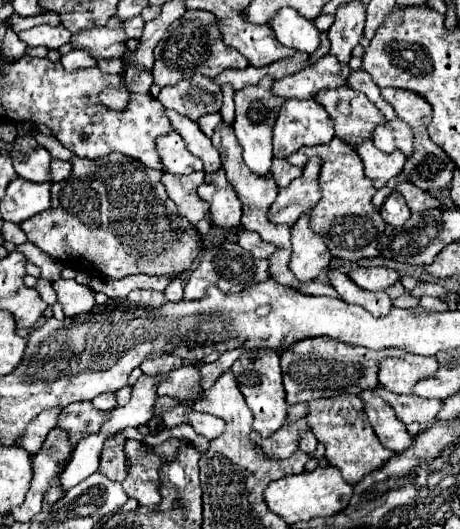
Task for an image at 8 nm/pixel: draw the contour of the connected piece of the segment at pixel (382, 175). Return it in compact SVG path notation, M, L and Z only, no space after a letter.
M370 140L362 142L356 150L364 162L366 176L372 178L372 184L376 188L384 188L386 182L390 178L394 178L406 162L402 152L392 152L390 156L386 156L384 152L378 152L378 148L374 148L374 144Z

